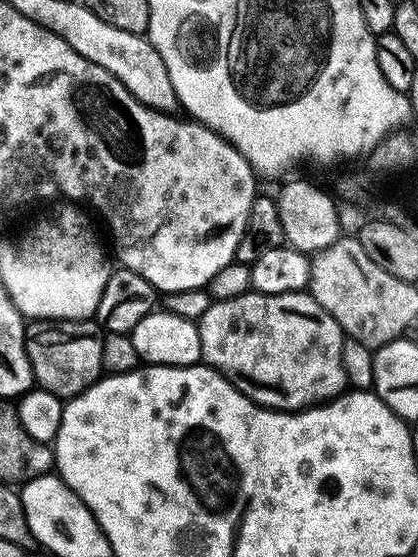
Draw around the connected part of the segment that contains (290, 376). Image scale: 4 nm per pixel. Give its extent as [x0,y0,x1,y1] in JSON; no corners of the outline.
[199,292,348,412]

